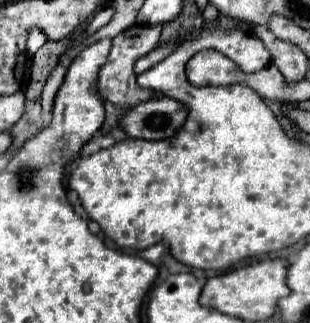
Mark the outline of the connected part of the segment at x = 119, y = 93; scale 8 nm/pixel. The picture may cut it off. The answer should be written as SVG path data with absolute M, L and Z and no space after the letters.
M160 24L158 26L132 26L114 38L114 46L108 56L108 62L100 68L100 74L98 74L98 92L104 100L112 102L114 106L118 106L122 110L130 110L130 108L138 106L140 102L146 102L152 96L156 96L156 92L142 90L140 86L136 86L134 64L138 58L146 56L160 44L160 32L162 32Z

